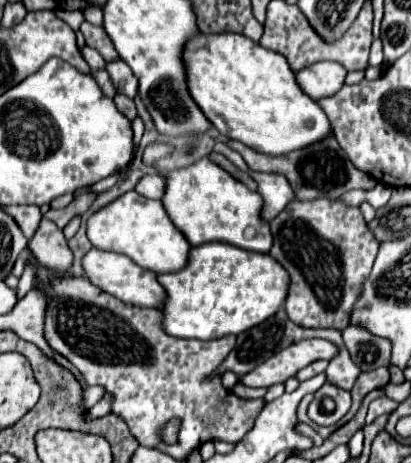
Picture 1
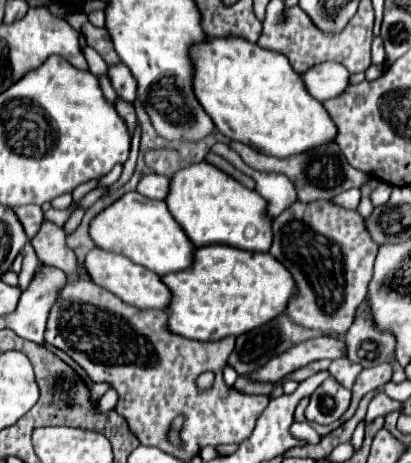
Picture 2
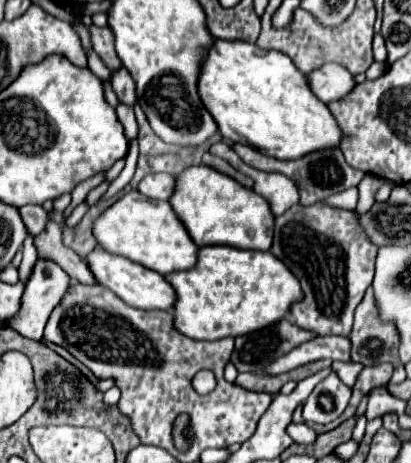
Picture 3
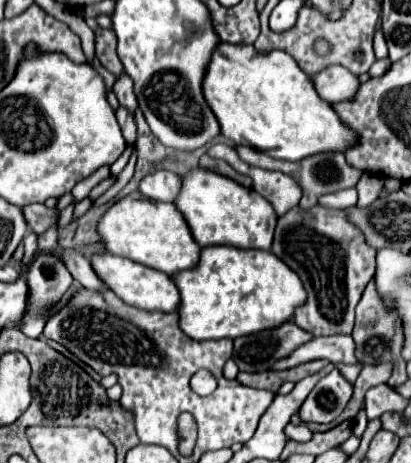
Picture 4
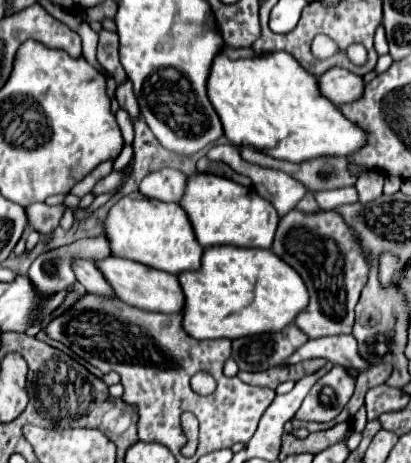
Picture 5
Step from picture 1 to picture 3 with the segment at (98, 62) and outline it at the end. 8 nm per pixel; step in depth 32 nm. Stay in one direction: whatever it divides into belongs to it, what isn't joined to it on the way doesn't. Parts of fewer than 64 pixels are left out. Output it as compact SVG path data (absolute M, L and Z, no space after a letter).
M94 51L87 53L87 60L88 68L90 68L96 76L99 78L101 77L102 80L111 82L110 70L108 70L103 62L101 62L101 58Z

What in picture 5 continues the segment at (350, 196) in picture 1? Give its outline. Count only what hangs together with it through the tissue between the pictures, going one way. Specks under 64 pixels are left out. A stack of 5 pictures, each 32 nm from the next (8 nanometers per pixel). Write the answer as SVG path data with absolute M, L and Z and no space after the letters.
M346 186L346 188L334 188L334 190L320 190L314 194L318 206L322 210L332 210L340 204L350 204L350 202L356 202L358 200L358 192L356 192L356 186Z

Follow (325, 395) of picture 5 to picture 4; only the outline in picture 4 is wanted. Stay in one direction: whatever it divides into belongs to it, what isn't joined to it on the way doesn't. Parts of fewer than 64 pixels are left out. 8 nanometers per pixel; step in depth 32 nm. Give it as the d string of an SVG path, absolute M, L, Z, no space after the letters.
M334 368L308 394L300 408L302 422L332 422L346 408L352 396L352 384Z

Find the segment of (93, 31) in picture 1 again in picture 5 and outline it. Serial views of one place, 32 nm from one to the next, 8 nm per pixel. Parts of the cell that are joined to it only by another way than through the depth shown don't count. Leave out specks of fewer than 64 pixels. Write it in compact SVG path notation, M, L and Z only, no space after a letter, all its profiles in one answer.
M102 30L100 32L100 42L98 42L98 62L114 76L116 84L124 84L128 80L122 64L120 64L120 58L118 58L118 34L114 32L108 32L108 30Z

